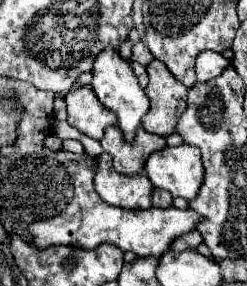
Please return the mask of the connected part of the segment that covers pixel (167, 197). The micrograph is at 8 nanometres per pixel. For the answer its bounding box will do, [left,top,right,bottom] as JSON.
[153,188,171,208]

